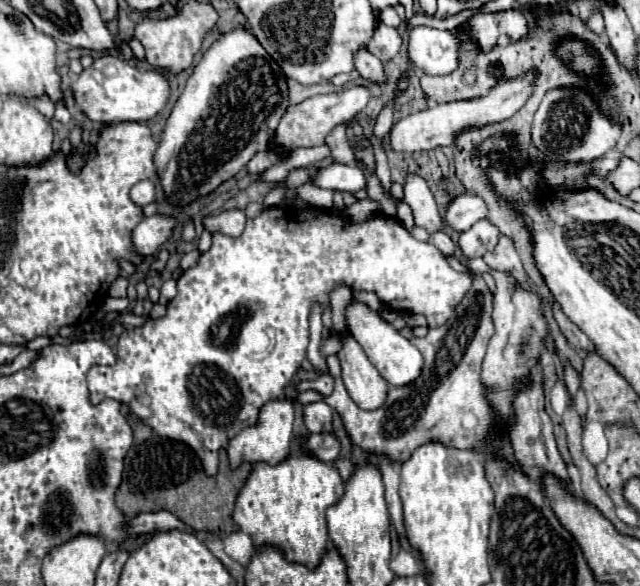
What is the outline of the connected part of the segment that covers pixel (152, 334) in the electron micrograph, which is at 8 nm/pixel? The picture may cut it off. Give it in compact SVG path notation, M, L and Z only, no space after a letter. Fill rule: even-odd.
M284 205L284 207L272 207L272 209L264 209L258 217L252 217L246 221L246 229L240 237L228 237L228 235L212 235L212 247L210 251L200 255L200 261L196 267L184 271L178 279L178 295L168 303L168 313L162 319L148 319L142 327L134 327L134 329L124 329L120 339L118 339L118 351L116 351L116 363L112 367L92 367L88 371L88 389L90 389L90 397L94 403L100 403L102 399L110 397L116 399L124 405L130 407L130 411L144 423L150 425L154 433L158 433L160 437L166 439L174 439L180 443L186 443L188 447L192 447L196 451L196 455L202 461L204 473L208 477L214 477L218 471L218 451L222 447L228 445L228 441L232 437L236 437L242 429L254 425L258 421L258 413L262 409L262 405L266 405L268 401L274 399L284 399L284 389L286 385L292 383L300 363L304 361L306 355L306 347L308 347L308 327L310 327L310 311L312 305L318 301L322 307L330 307L330 291L336 289L338 285L348 285L350 289L356 291L372 291L378 295L380 301L384 301L388 307L392 307L394 311L404 311L404 313L412 313L412 315L424 315L428 319L428 327L440 327L444 325L456 311L456 305L464 299L464 295L470 291L472 287L472 277L456 271L448 265L446 257L430 243L422 243L416 241L406 229L404 225L400 225L400 221L396 217L386 217L382 213L376 213L372 217L368 217L362 223L354 223L348 217L344 217L342 213L336 213L334 209L316 209L316 207L294 207L294 205Z

